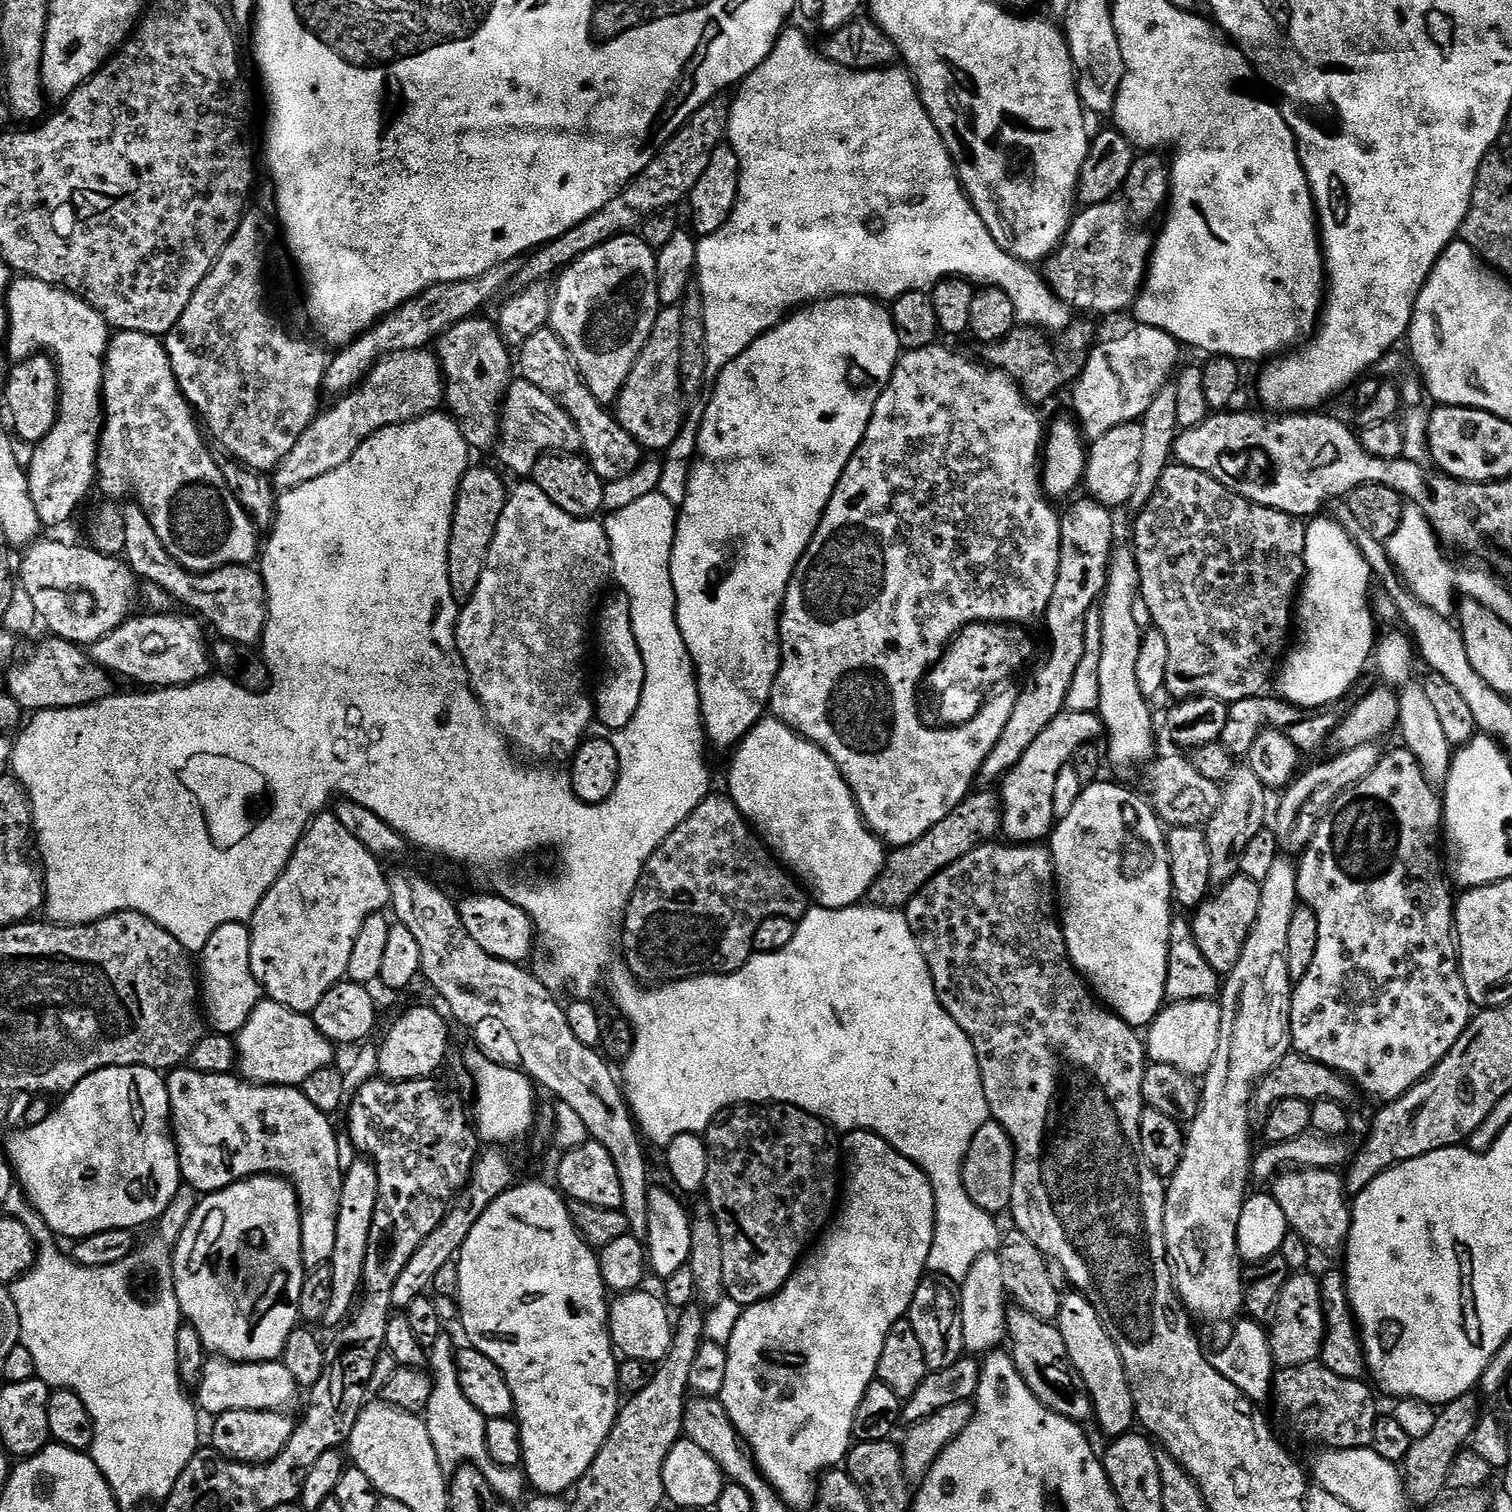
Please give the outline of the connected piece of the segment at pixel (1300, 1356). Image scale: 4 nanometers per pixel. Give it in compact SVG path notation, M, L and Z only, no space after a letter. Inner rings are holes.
M1300 1270L1295 1274L1289 1275L1286 1286L1282 1286L1282 1290L1278 1294L1278 1302L1272 1308L1272 1315L1266 1324L1266 1331L1268 1334L1268 1345L1270 1346L1270 1354L1272 1355L1272 1363L1277 1369L1293 1368L1294 1366L1306 1366L1307 1364L1315 1364L1319 1361L1320 1351L1322 1350L1322 1342L1324 1341L1324 1311L1322 1310L1322 1296L1320 1294L1320 1282L1314 1275L1311 1276L1311 1271Z

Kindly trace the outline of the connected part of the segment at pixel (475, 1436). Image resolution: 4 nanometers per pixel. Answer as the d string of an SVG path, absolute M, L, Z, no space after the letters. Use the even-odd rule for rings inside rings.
M441 1334L430 1349L430 1375L432 1393L426 1413L426 1423L430 1430L430 1442L434 1442L434 1454L438 1454L438 1462L445 1474L451 1474L462 1464L473 1464L488 1479L488 1484L497 1497L504 1502L523 1501L526 1477L520 1468L500 1468L488 1456L486 1450L486 1426L480 1412L470 1406L466 1394L462 1394L462 1386L456 1373L457 1349L452 1348L452 1340L448 1334Z

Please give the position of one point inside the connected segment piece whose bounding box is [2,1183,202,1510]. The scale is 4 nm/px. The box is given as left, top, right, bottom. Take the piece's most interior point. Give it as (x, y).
(86, 1330)

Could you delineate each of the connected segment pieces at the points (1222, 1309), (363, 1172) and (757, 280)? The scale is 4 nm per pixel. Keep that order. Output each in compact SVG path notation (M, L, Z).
M1277 858L1272 861L1266 878L1259 881L1258 916L1246 938L1242 958L1238 958L1234 970L1227 973L1226 987L1218 996L1218 1050L1214 1050L1214 1062L1210 1062L1202 1077L1200 1109L1187 1125L1182 1162L1167 1181L1164 1193L1164 1237L1176 1294L1181 1305L1197 1321L1205 1320L1208 1324L1231 1325L1241 1315L1244 1306L1242 1261L1236 1248L1236 1227L1238 1214L1242 1214L1246 1199L1244 1187L1250 1184L1250 1165L1254 1155L1254 1147L1248 1141L1248 1104L1250 1108L1254 1100L1254 1085L1263 1080L1270 1069L1278 1066L1278 1062L1282 1062L1292 1048L1288 1015L1294 984L1288 973L1288 959L1284 951L1290 938L1290 918L1294 918L1294 910L1298 906L1296 869L1297 865L1291 859Z
M356 1158L344 1169L342 1198L338 1202L338 1230L334 1237L334 1252L326 1267L330 1270L330 1306L322 1324L335 1329L352 1314L364 1282L364 1267L370 1242L370 1226L374 1222L374 1206L378 1204L378 1170L367 1158Z
M793 26L785 27L778 39L776 39L775 46L770 50L770 54L762 62L762 66L758 66L744 81L735 89L734 99L731 101L728 110L728 127L726 129L727 143L732 145L734 154L738 154L738 162L740 163L740 181L738 182L738 198L734 210L730 214L730 218L726 222L726 226L722 226L722 230L718 230L709 236L699 237L696 245L696 271L694 273L695 279L698 281L700 289L700 296L704 299L704 325L706 326L706 381L715 381L719 376L721 370L725 368L729 362L734 358L738 358L738 354L742 354L742 350L749 348L754 341L762 334L766 334L772 329L775 324L780 323L785 316L796 311L797 308L802 308L810 304L815 304L818 300L829 300L831 296L871 296L877 302L891 302L897 300L902 294L907 292L922 292L931 289L932 285L939 282L939 280L946 280L949 278L963 278L973 285L983 286L984 288L997 288L1006 294L1006 298L1010 300L1014 306L1014 314L1017 321L1021 325L1027 326L1033 330L1043 330L1045 333L1053 334L1052 332L1060 332L1060 334L1067 333L1068 329L1074 323L1073 309L1064 305L1057 296L1053 295L1048 289L1048 285L1044 283L1041 273L1035 267L1025 264L1021 260L1015 260L1012 256L1006 254L1001 250L996 242L990 238L990 232L986 230L986 226L982 222L982 218L978 218L978 214L974 210L974 206L968 201L968 196L964 193L964 187L960 184L960 176L956 172L956 165L952 162L952 155L946 150L946 146L942 142L942 138L938 134L938 130L934 126L934 122L930 118L930 114L926 114L924 103L920 101L920 91L916 89L916 81L912 79L911 72L905 70L900 66L893 66L891 68L879 68L873 72L854 72L850 68L843 68L834 62L830 62L819 51L816 52L808 45L808 40Z

